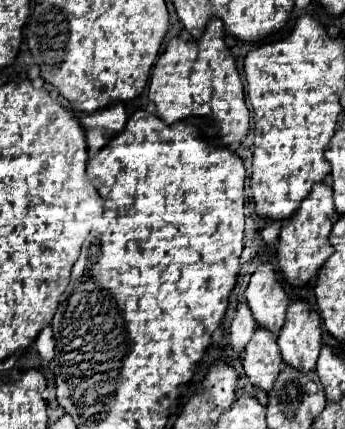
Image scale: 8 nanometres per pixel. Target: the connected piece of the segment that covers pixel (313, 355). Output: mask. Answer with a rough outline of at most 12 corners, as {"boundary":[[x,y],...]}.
{"boundary":[[290,302],[278,336],[286,366],[310,372],[322,348],[320,316]]}

